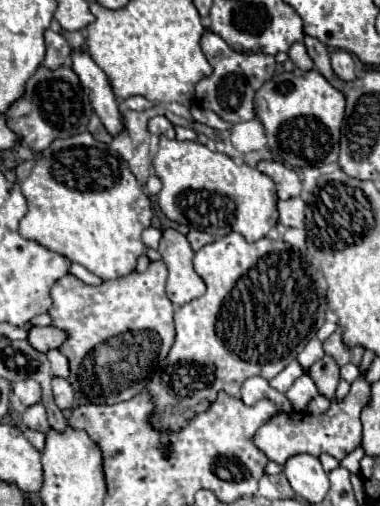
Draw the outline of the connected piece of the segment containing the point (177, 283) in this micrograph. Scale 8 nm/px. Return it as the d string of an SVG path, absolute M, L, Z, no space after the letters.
M166 228L162 232L158 252L168 266L166 294L174 306L182 306L206 292L206 284L192 268L194 252L184 234L174 228Z

